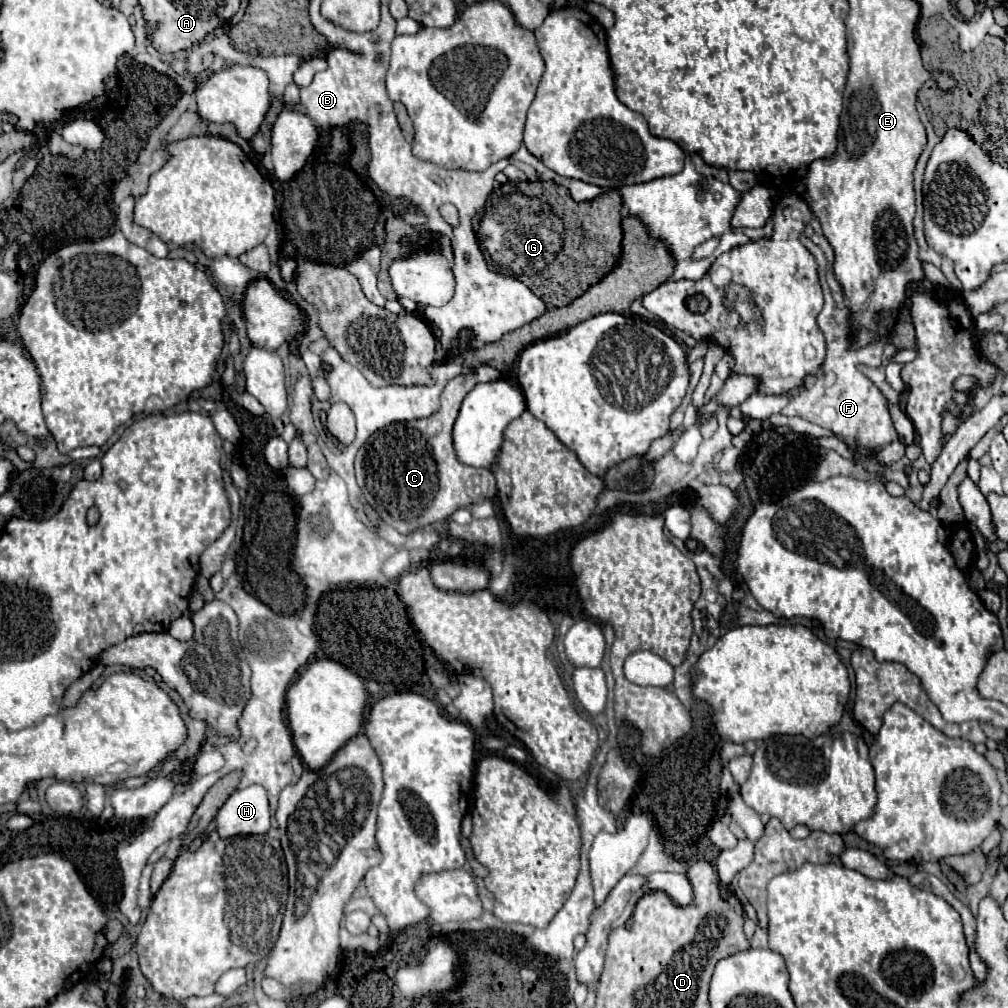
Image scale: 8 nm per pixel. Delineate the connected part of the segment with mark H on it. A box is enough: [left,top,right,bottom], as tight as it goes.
[216,784,270,838]

